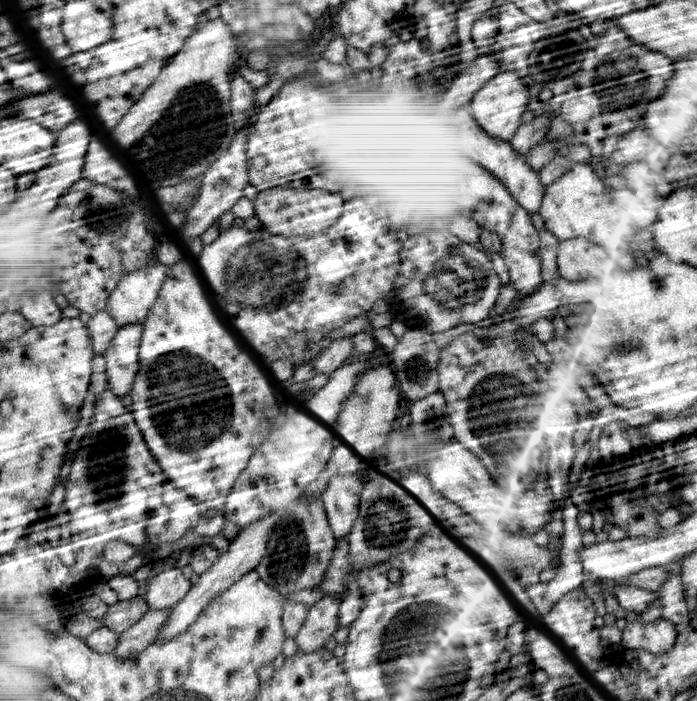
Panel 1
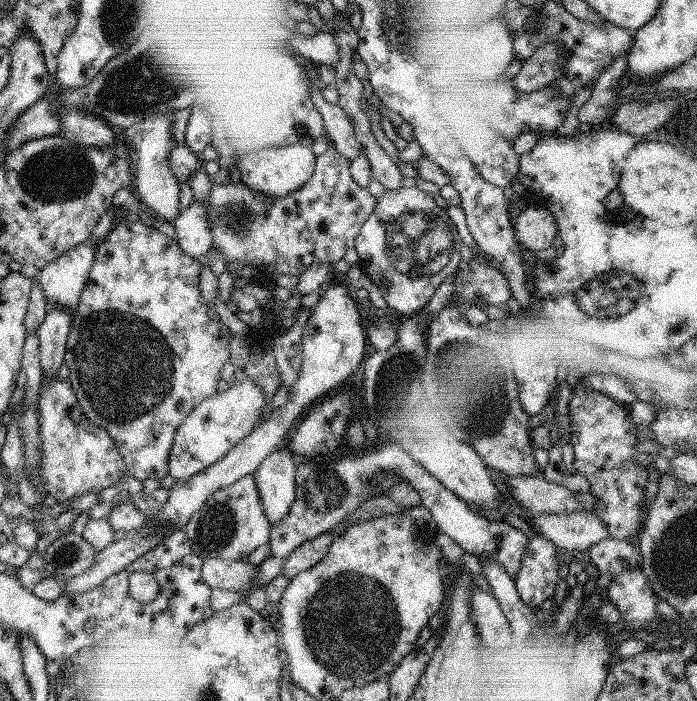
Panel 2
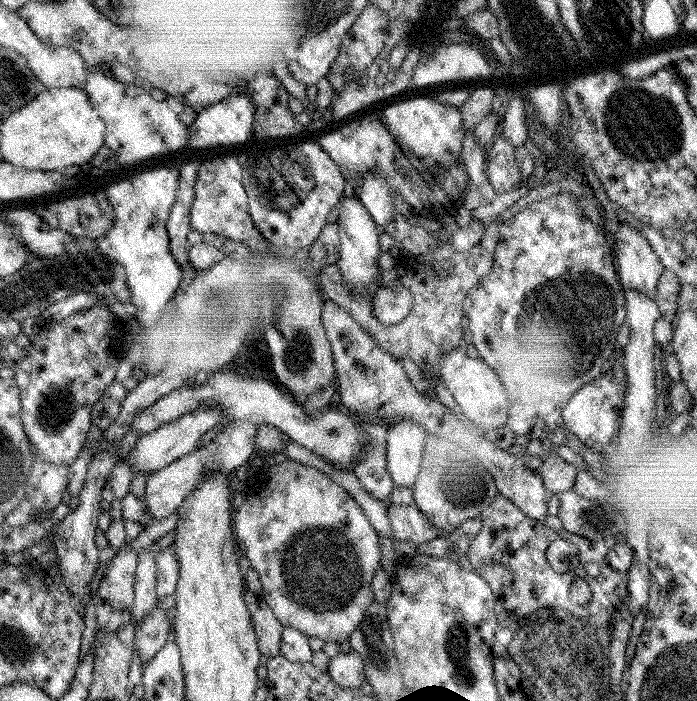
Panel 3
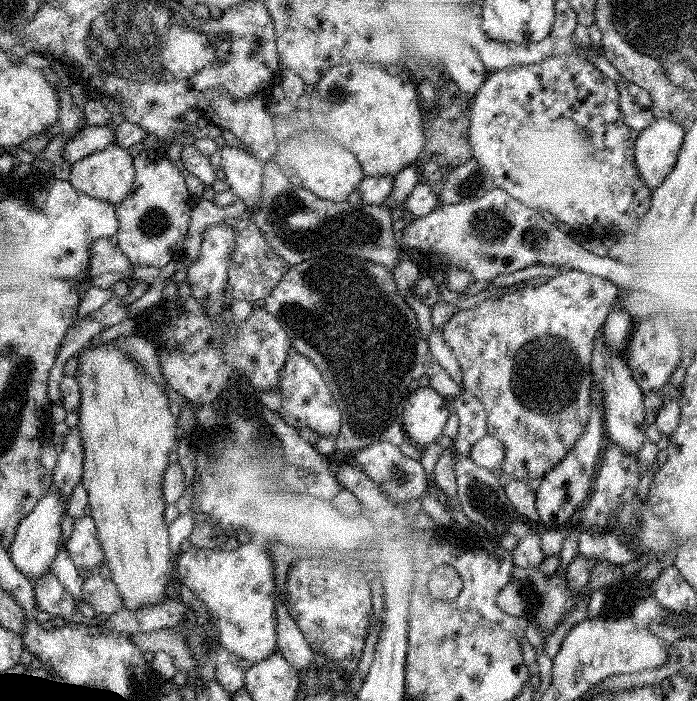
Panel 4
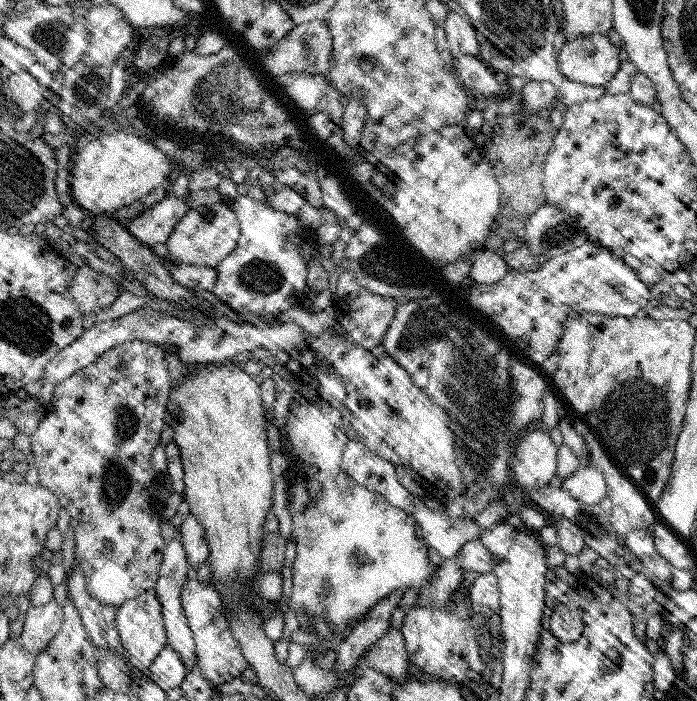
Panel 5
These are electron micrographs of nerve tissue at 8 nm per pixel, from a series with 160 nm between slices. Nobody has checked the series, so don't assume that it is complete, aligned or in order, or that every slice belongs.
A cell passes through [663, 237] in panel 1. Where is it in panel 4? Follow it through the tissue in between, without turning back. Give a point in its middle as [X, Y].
[16, 103]

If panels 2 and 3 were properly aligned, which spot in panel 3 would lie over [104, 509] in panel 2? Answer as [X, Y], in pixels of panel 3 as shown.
[576, 471]

